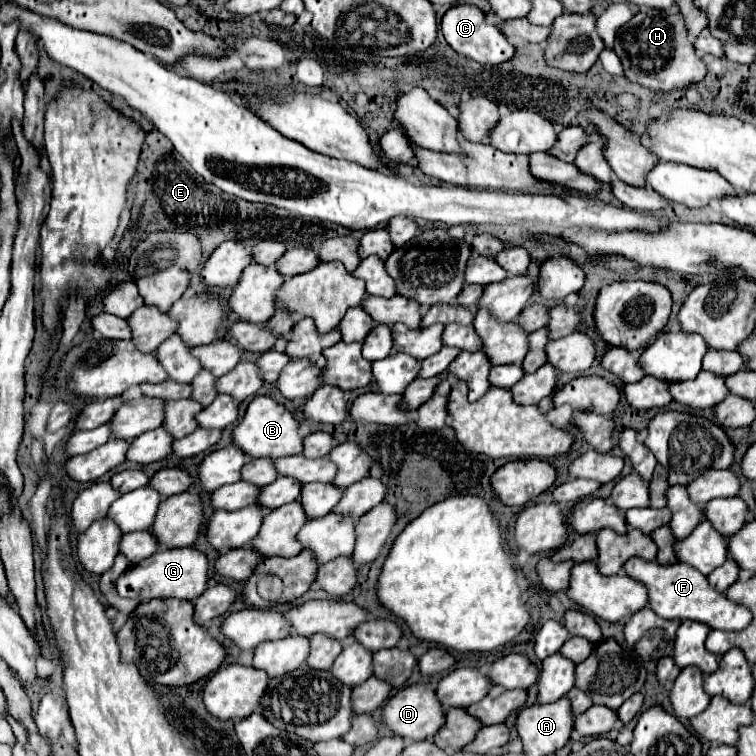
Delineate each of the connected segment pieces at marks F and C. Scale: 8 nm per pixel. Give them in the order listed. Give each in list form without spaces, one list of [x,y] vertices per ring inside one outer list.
[[[633,557],[625,565],[625,573],[635,577],[649,589],[649,607],[663,619],[691,619],[709,625],[711,629],[741,631],[751,623],[751,611],[745,605],[731,601],[725,593],[713,589],[703,573],[687,563],[661,565],[657,559],[647,561],[643,557]]]
[[[461,3],[461,5],[453,5],[441,19],[441,31],[445,35],[445,41],[459,53],[459,55],[465,55],[469,59],[475,59],[483,65],[501,65],[509,59],[513,59],[515,55],[515,47],[507,41],[507,37],[495,29],[485,13],[477,7],[477,5],[467,5],[467,3]]]

